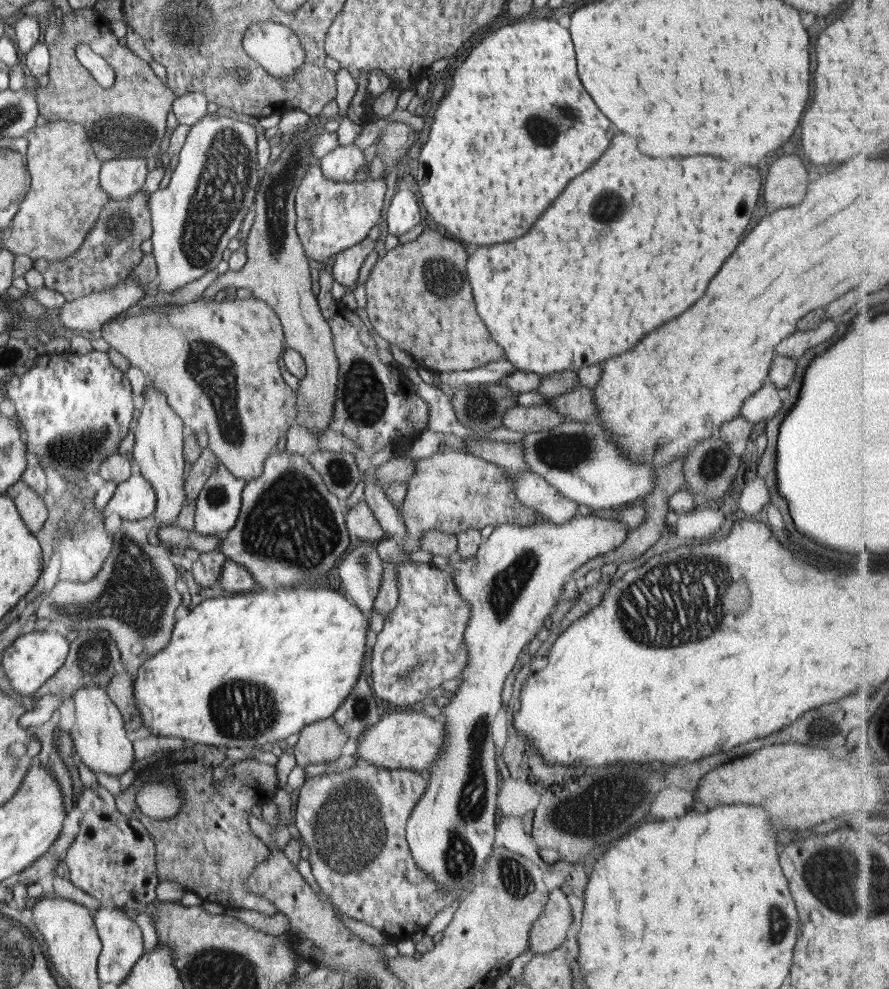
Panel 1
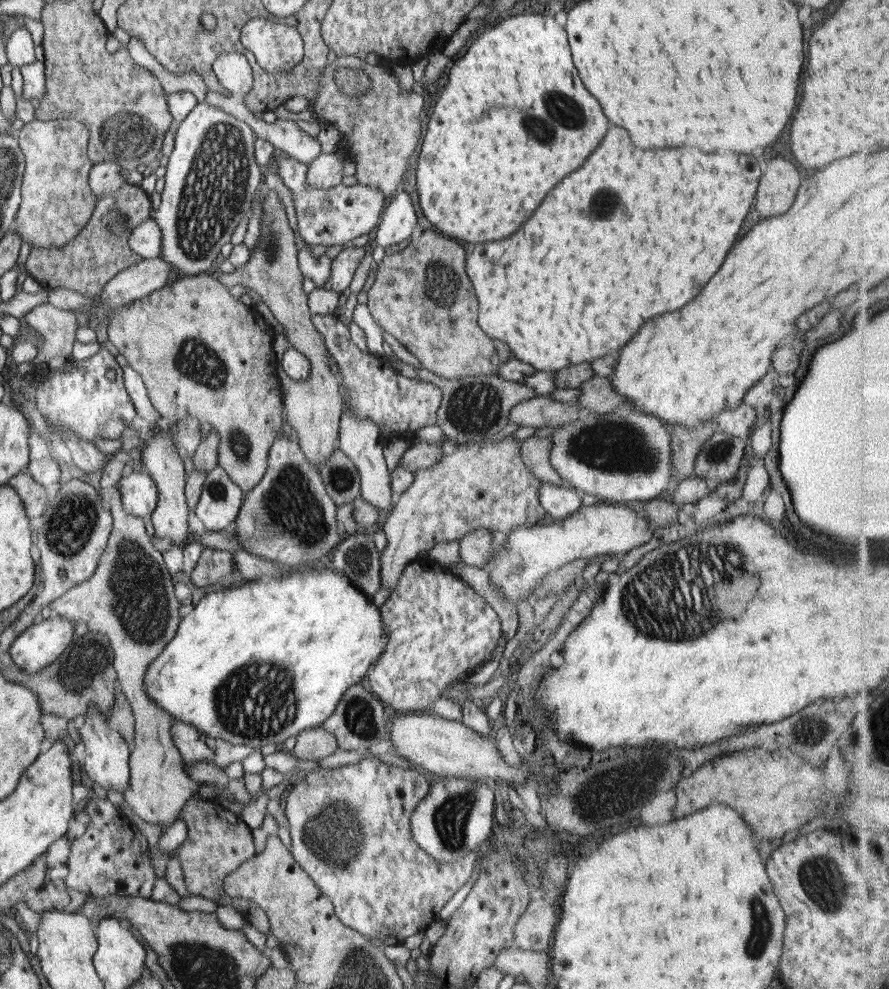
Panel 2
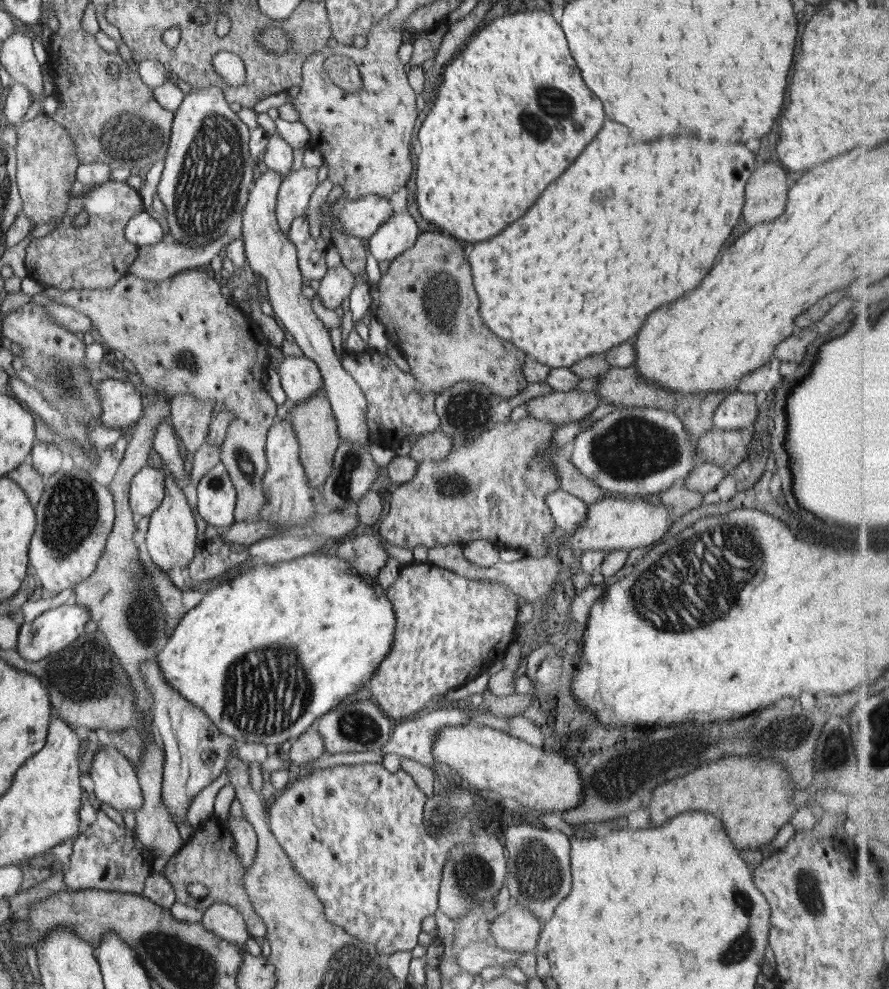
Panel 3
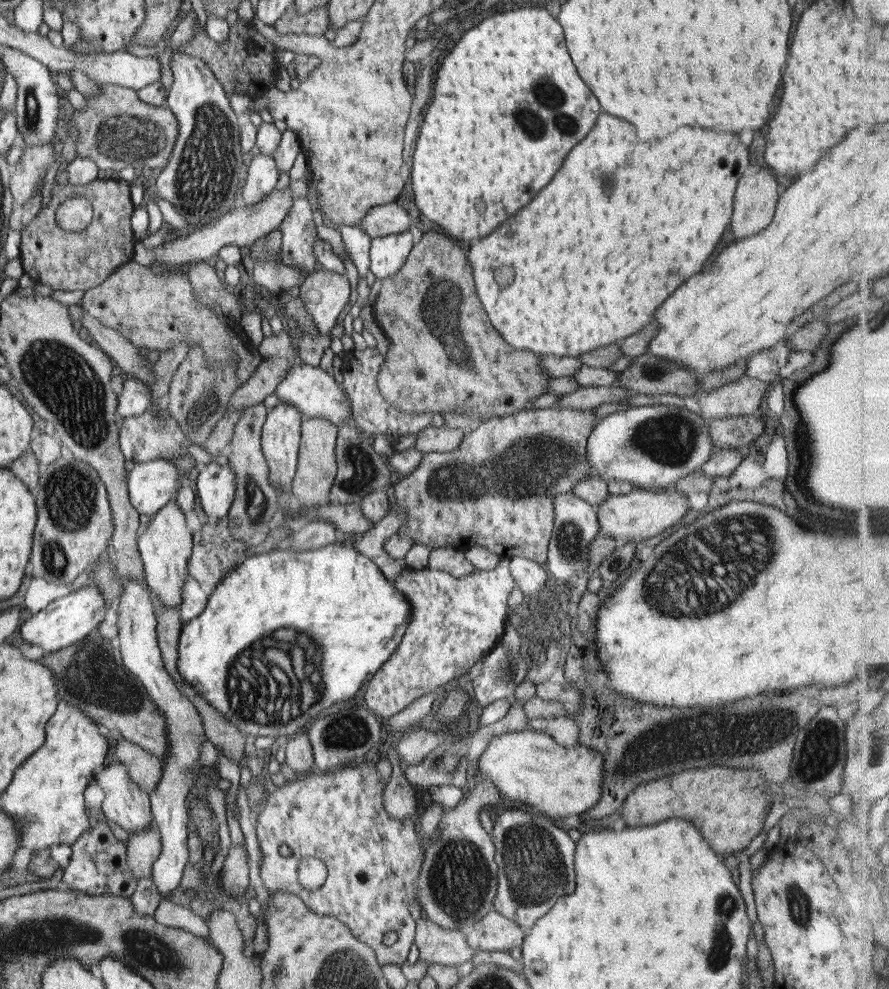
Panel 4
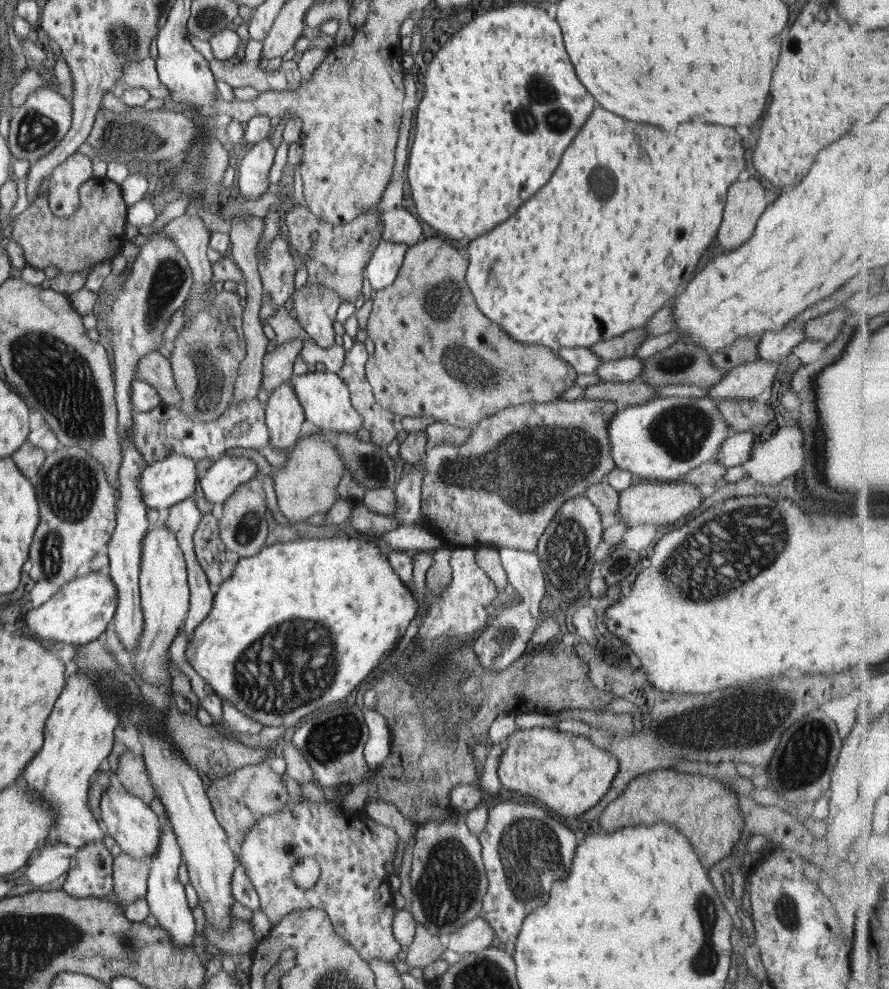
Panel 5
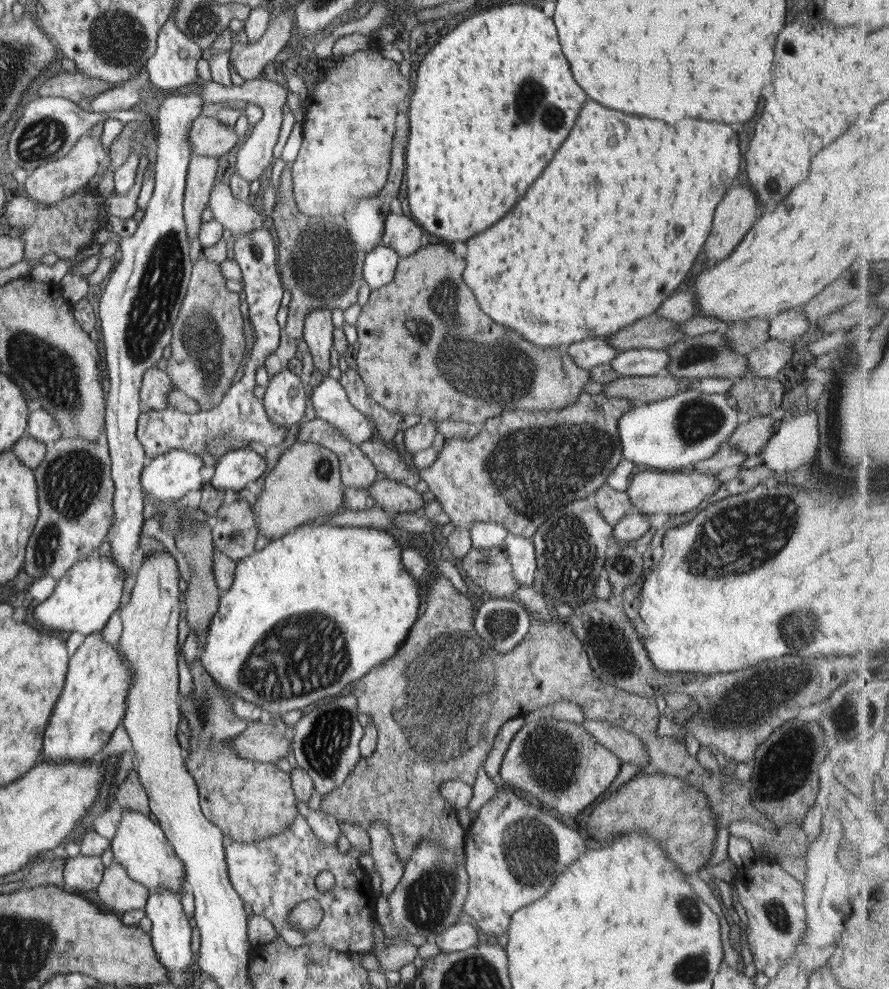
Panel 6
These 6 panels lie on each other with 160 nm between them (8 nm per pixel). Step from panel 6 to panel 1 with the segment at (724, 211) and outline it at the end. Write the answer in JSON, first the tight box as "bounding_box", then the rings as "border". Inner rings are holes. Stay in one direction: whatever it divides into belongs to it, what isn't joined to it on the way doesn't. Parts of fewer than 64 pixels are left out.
{"bounding_box":[764,156,808,208],"border":[[[784,156],[770,166],[764,182],[764,202],[772,208],[800,204],[806,196],[808,172],[798,156]]]}

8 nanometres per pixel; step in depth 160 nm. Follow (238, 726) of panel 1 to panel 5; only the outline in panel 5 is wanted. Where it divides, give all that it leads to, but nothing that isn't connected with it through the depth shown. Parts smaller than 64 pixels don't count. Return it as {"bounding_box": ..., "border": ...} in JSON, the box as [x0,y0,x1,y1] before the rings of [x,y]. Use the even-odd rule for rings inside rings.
{"bounding_box":[185,535,419,732],"border":[[[346,535],[324,539],[302,537],[302,539],[297,540],[288,536],[282,542],[265,546],[254,556],[240,556],[232,576],[225,580],[217,593],[213,595],[210,612],[196,626],[192,636],[187,641],[185,656],[188,664],[204,678],[206,684],[212,688],[218,697],[223,697],[231,702],[236,710],[244,713],[244,716],[248,716],[248,718],[252,718],[252,720],[256,720],[266,727],[286,726],[289,732],[292,731],[298,726],[300,718],[304,718],[306,714],[310,714],[314,710],[319,712],[332,702],[345,700],[360,682],[369,680],[378,666],[395,652],[406,632],[406,628],[408,628],[408,624],[417,616],[419,604],[416,596],[391,567],[387,559],[388,551],[388,549],[382,549],[372,541],[360,537],[351,538]],[[300,666],[310,666],[310,670],[306,670],[308,678],[306,678],[306,672],[300,676]]]}

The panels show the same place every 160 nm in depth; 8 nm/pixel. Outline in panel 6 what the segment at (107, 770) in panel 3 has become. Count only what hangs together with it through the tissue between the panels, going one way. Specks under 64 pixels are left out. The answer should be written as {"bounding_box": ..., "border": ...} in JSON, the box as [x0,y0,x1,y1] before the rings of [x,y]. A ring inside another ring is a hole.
{"bounding_box":[111,809,186,895],"border":[[[124,809],[111,846],[114,862],[122,864],[126,874],[134,882],[144,884],[149,894],[154,894],[158,890],[168,890],[168,892],[182,895],[182,888],[185,888],[183,883],[186,883],[184,865],[178,859],[170,841],[165,837],[161,826],[153,822],[149,816],[138,811]]]}

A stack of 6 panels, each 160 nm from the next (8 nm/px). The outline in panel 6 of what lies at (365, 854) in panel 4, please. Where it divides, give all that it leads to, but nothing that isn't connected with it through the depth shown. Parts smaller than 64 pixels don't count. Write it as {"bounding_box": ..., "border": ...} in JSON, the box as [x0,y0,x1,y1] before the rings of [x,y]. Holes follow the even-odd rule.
{"bounding_box":[225,814,377,953],"border":[[[298,814],[292,824],[278,834],[253,843],[232,841],[225,848],[225,853],[228,879],[243,904],[250,905],[253,914],[265,916],[292,949],[322,944],[350,953],[376,952],[372,916],[376,915],[377,897],[372,892],[370,876],[360,865],[359,859],[365,854],[360,847],[341,852],[337,845],[323,843],[314,834],[306,817]],[[324,871],[334,875],[335,886],[320,893],[315,879]],[[311,899],[316,900],[323,909],[322,921],[314,931],[295,931],[288,923],[289,912],[298,904]]]}

